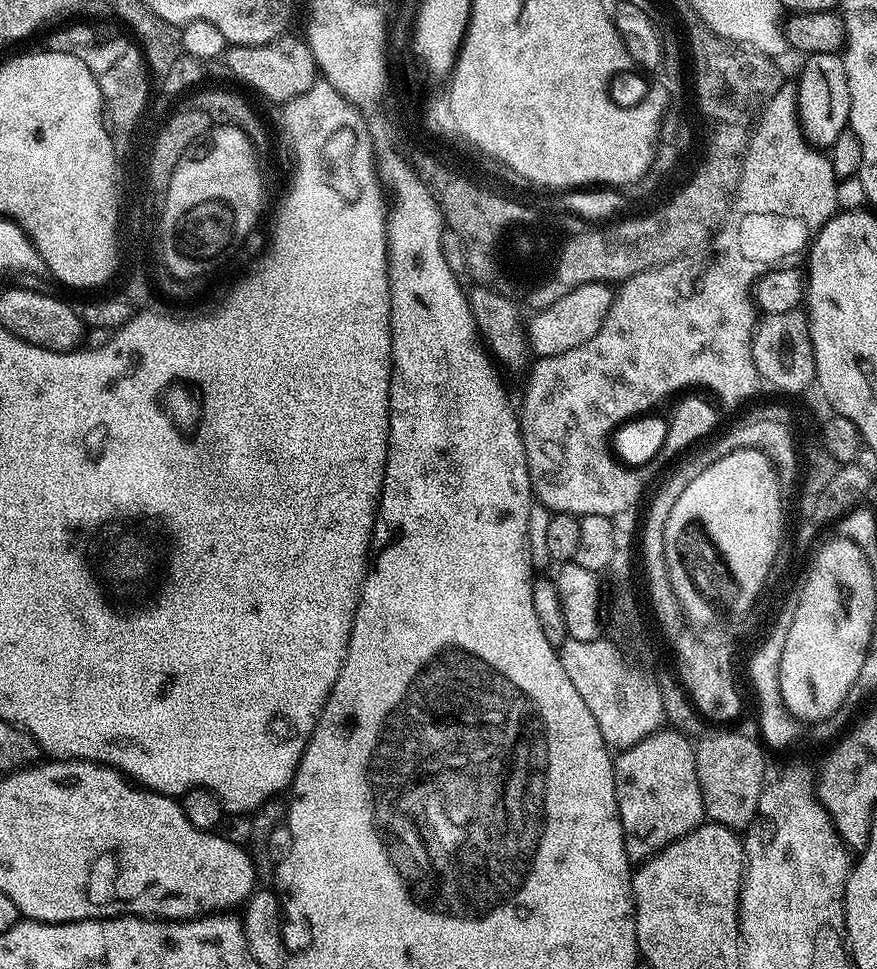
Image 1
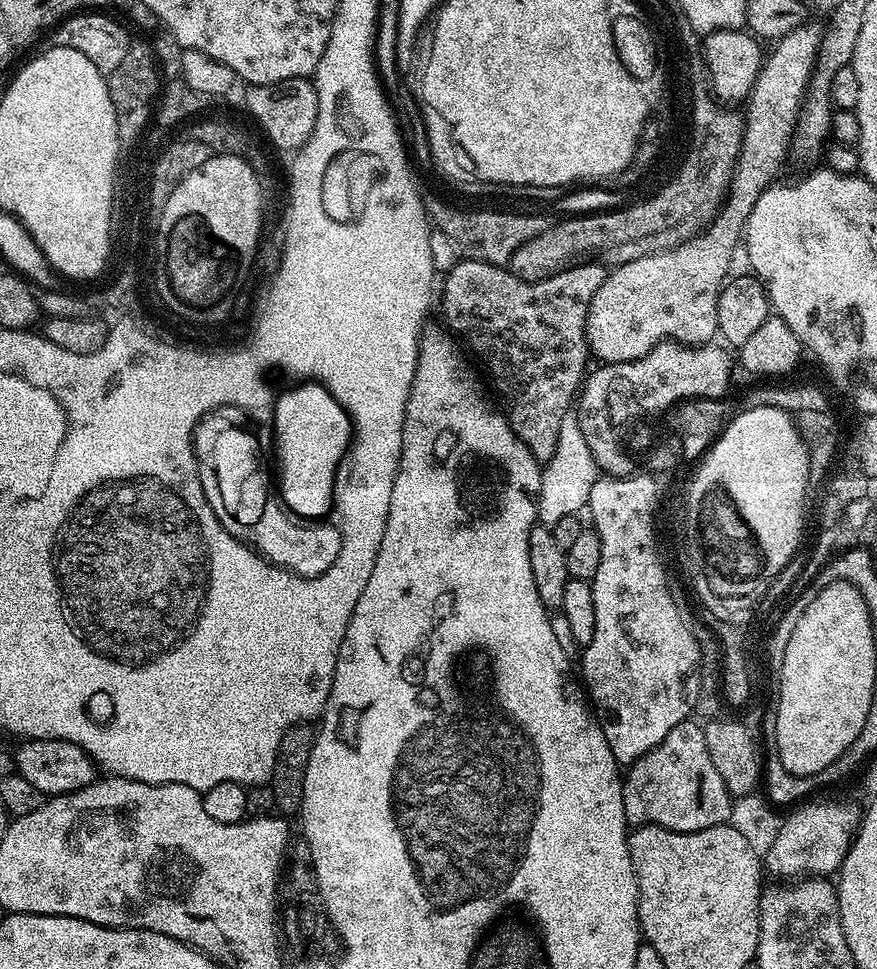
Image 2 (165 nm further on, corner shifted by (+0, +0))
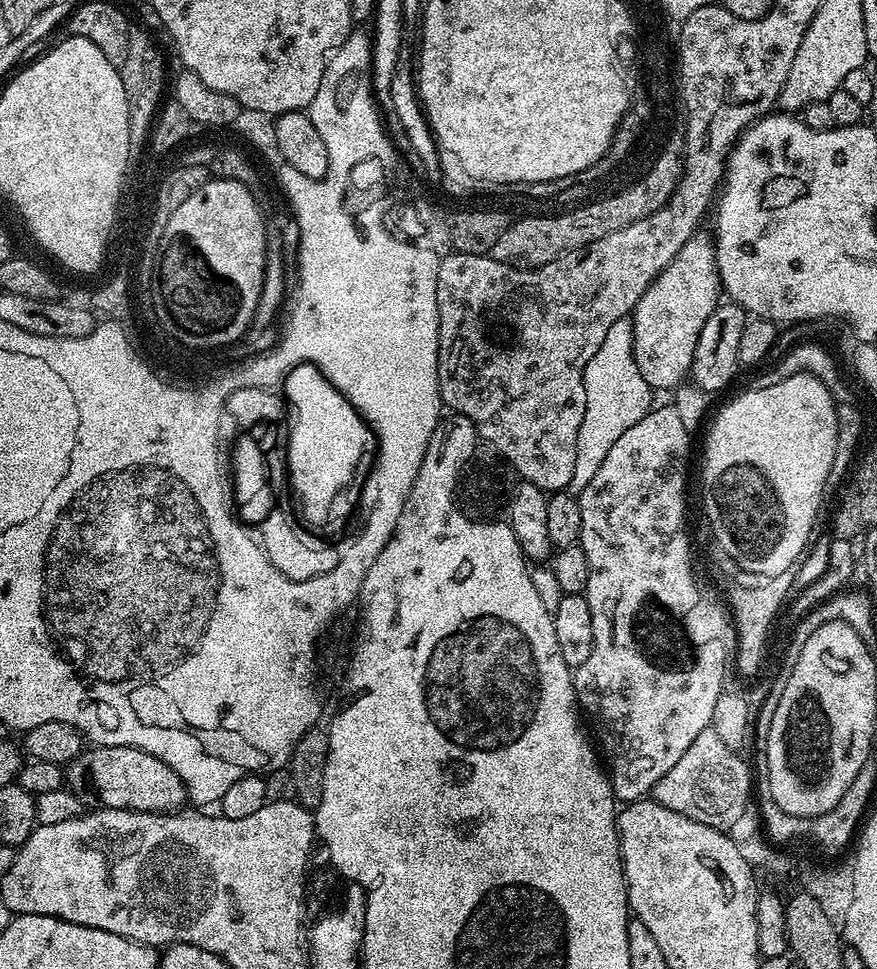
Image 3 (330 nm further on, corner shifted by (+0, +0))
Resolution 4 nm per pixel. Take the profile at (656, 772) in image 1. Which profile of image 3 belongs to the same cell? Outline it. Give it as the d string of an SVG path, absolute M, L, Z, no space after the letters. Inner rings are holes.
M712 727L702 730L690 742L690 750L658 778L650 793L651 799L666 806L666 810L674 810L674 814L686 814L686 818L702 822L702 826L729 830L749 808L754 796L754 772L744 759L741 753L730 750Z

